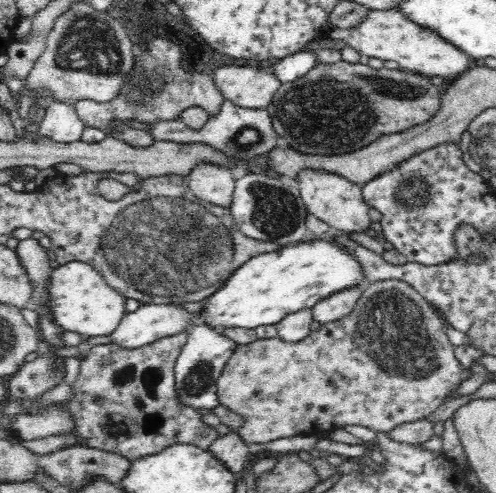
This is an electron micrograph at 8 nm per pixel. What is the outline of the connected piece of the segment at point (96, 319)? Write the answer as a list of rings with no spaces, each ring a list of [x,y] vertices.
[[[74,261],[52,268],[46,284],[44,304],[40,305],[62,329],[77,332],[82,337],[92,337],[112,334],[118,328],[127,313],[124,307],[126,300],[104,280],[97,269],[85,262]]]

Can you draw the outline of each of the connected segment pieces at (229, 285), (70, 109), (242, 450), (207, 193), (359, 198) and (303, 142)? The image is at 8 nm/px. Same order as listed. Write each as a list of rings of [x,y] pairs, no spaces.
[[[309,237],[300,243],[287,245],[277,251],[268,254],[254,256],[246,261],[236,272],[231,273],[230,278],[214,296],[207,297],[204,301],[205,310],[195,316],[195,322],[201,321],[214,328],[256,328],[266,325],[278,324],[289,314],[310,309],[322,299],[341,290],[368,284],[365,272],[360,261],[354,257],[352,251],[336,243],[333,237]]]
[[[51,102],[41,113],[40,121],[37,131],[58,143],[81,141],[85,130],[76,108],[70,103]]]
[[[238,432],[222,435],[212,444],[210,451],[222,465],[226,465],[231,473],[240,475],[248,464],[249,448]]]
[[[198,162],[187,180],[190,191],[199,199],[222,208],[232,204],[235,181],[230,168],[215,162]]]
[[[304,168],[296,180],[308,212],[329,224],[334,233],[363,232],[370,226],[369,206],[363,199],[362,185],[348,181],[337,173],[308,168]]]
[[[361,62],[320,63],[306,76],[280,88],[266,110],[283,146],[307,156],[342,156],[365,148],[383,135],[403,132],[430,121],[440,109],[443,90],[450,84],[450,81],[444,81],[443,85],[436,86],[430,79],[400,69],[374,69]]]

